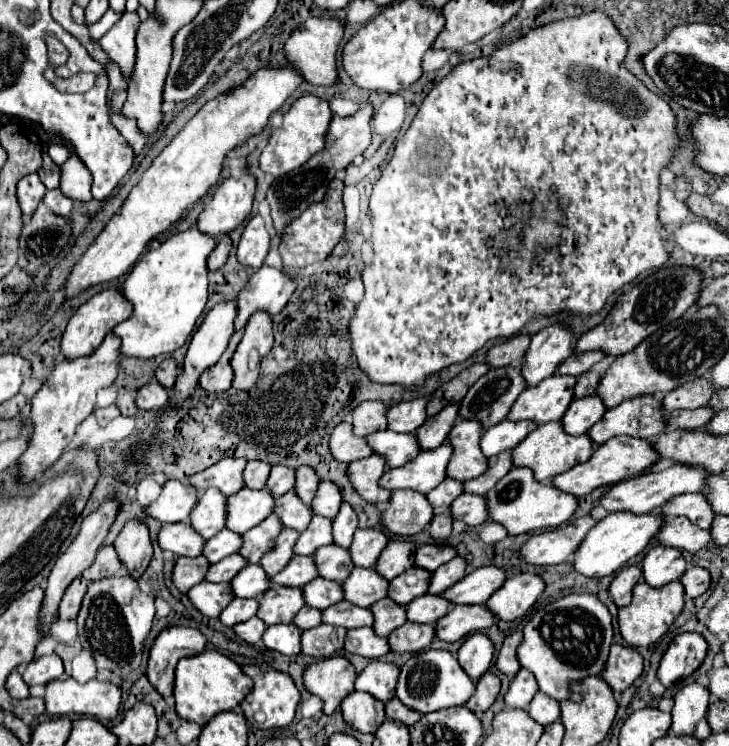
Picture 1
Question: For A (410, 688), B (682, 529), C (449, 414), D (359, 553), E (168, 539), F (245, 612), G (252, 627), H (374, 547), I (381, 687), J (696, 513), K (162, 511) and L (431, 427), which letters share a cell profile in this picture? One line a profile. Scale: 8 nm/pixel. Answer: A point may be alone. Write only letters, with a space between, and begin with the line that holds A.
A
B
C L
D H
E
F
G
I
J
K

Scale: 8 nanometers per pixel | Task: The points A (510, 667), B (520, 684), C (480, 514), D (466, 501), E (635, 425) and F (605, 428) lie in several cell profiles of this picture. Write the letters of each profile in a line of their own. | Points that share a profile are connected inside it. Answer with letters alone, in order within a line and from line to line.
A
B
C D
E F

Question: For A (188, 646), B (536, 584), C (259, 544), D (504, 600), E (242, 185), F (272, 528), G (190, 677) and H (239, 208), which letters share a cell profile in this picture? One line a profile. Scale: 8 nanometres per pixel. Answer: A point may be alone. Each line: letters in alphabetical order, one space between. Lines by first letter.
A
B D
C F
E H
G

